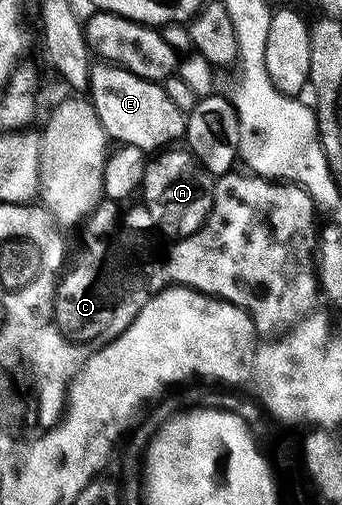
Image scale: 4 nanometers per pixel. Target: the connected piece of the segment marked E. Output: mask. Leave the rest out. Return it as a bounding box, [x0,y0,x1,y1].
[87,60,187,155]

